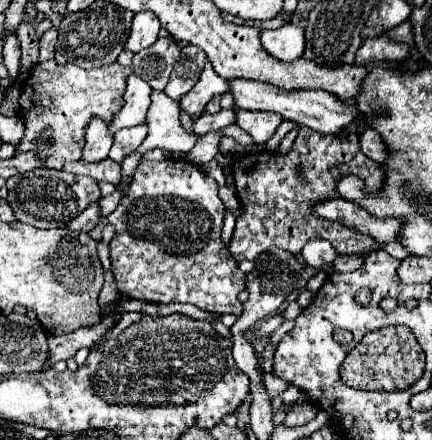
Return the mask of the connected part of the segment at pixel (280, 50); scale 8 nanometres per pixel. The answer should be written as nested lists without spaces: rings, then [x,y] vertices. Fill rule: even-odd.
[[[289,22],[277,30],[265,30],[261,34],[261,44],[271,56],[283,62],[291,62],[303,56],[303,50],[305,50],[303,28]]]

